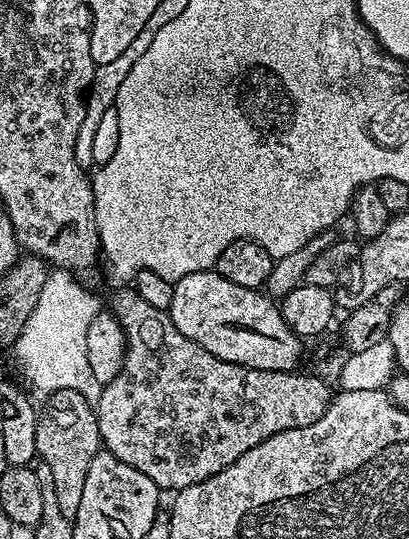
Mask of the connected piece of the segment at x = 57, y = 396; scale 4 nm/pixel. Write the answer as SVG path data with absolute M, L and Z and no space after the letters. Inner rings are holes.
M56 390L45 397L46 409L41 409L38 425L36 426L36 450L37 459L52 470L52 483L56 485L56 502L64 518L73 520L76 518L76 510L80 510L80 497L84 495L84 478L88 478L88 466L92 466L92 458L100 450L102 439L98 429L98 418L91 401L84 398L76 390Z

